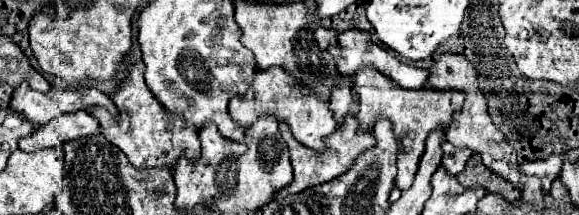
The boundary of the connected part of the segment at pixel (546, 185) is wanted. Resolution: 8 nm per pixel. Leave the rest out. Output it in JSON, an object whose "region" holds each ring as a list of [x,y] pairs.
{"region":[[[554,154],[546,160],[537,160],[524,163],[520,166],[520,172],[526,175],[538,176],[541,179],[541,186],[544,194],[548,194],[552,182],[558,178],[563,165],[563,155]]]}

